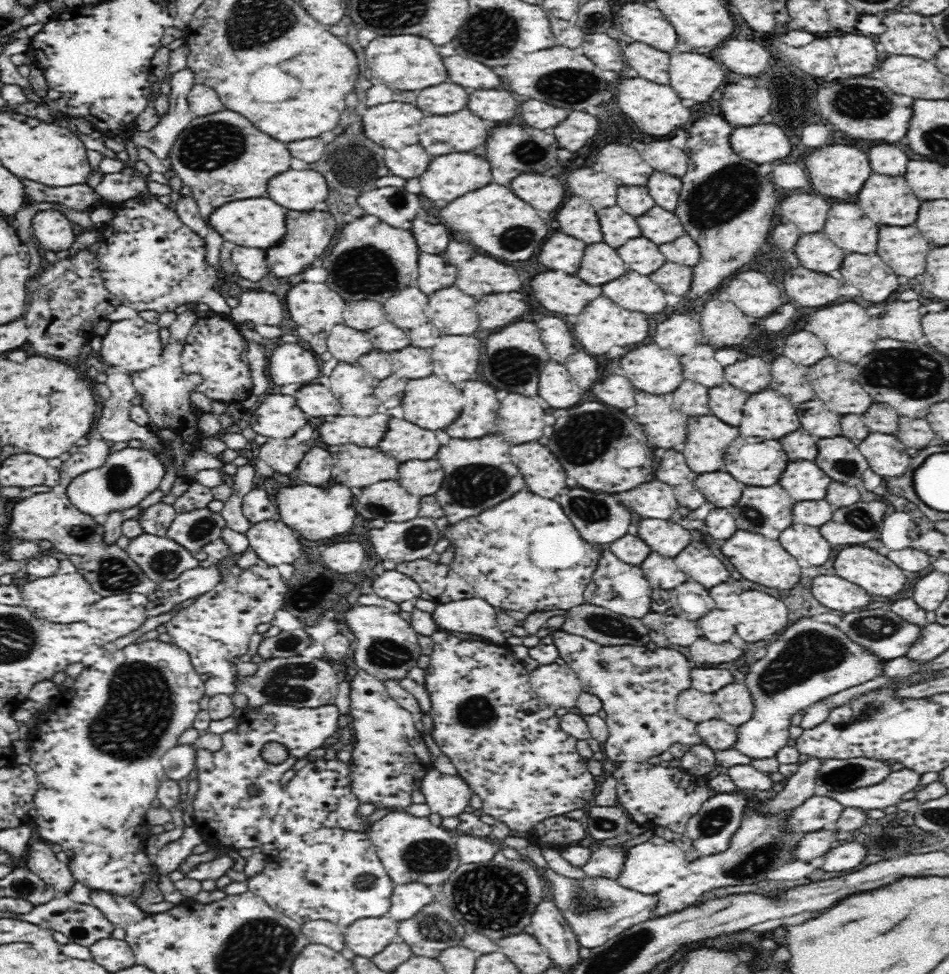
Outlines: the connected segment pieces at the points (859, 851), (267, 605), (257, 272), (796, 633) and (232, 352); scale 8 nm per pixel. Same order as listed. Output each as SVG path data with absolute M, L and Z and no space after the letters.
M856 841L846 842L840 846L832 847L826 853L826 861L821 868L826 872L860 868L860 866L866 864L867 856L867 846Z
M262 563L243 570L240 576L230 574L221 579L213 592L199 595L195 602L180 609L168 622L164 623L166 633L172 637L172 643L190 655L190 662L198 674L213 673L212 678L226 678L226 680L232 678L238 687L238 684L242 684L243 678L237 673L236 660L250 650L250 636L256 631L256 626L270 623L274 619L274 612L283 608L282 602L288 592L286 583L280 577L277 567Z
M236 246L231 252L232 262L236 264L238 275L248 281L258 282L268 274L266 266L266 250L260 248L249 248L246 246Z
M800 616L779 637L779 640L768 645L764 657L750 664L744 683L748 687L748 691L752 693L756 710L754 710L751 720L737 726L735 749L754 760L775 757L778 750L788 744L790 719L800 708L807 709L846 688L864 684L878 676L885 676L883 666L888 660L876 656L869 651L869 648L851 640L845 632L837 628L837 625L814 620L811 616Z
M216 313L208 318L199 318L192 325L182 352L182 370L186 375L202 376L203 382L192 385L194 391L205 394L213 401L238 403L246 400L253 388L251 368L242 360L242 352L242 336L229 314Z

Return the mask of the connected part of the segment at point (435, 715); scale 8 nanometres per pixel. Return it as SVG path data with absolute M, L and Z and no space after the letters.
M437 630L434 634L431 634L431 638L434 646L430 655L429 665L424 668L424 686L430 698L430 715L434 723L430 734L438 749L450 759L450 764L456 767L457 774L468 783L473 793L477 794L482 800L481 812L494 817L500 823L504 823L509 828L510 836L518 836L518 838L526 838L530 841L534 827L538 826L540 822L544 822L548 818L564 815L566 812L572 812L572 810L587 809L593 801L592 796L594 796L594 788L596 788L594 775L588 771L588 766L586 765L587 759L581 758L580 754L578 754L576 749L577 739L560 728L559 718L556 716L555 710L533 693L529 672L526 671L522 662L516 661L512 657L509 647L507 645L496 645L484 640L460 640L455 635L442 630Z

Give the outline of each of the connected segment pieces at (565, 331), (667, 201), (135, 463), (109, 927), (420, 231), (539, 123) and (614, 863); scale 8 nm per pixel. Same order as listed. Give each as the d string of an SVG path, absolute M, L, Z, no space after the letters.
M546 316L536 324L538 324L542 343L552 360L564 364L566 358L578 350L574 346L572 330L564 320L556 316Z
M654 171L647 182L646 186L655 205L669 212L673 212L678 207L681 178Z
M126 447L109 453L106 462L94 470L88 470L72 480L67 487L70 502L82 513L103 520L111 512L126 510L137 506L156 490L166 474L166 467L145 447Z
M58 895L50 902L41 905L33 905L33 909L26 914L17 916L18 919L26 919L49 930L62 932L68 937L69 942L76 942L89 947L91 944L112 936L115 926L104 916L104 913L92 904L80 904L74 902L68 895Z
M416 218L416 220L412 220L410 230L414 234L419 252L443 255L448 242L450 242L449 230L446 230L442 223L428 224L428 222Z
M526 100L520 106L522 112L522 120L532 128L554 128L560 122L569 117L568 109L559 106L550 106L546 102L538 102L538 100Z
M604 844L590 854L588 862L584 866L578 866L588 877L613 878L620 874L624 864L624 852L622 848Z

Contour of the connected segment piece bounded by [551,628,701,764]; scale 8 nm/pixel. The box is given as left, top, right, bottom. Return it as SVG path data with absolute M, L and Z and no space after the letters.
M562 628L551 632L551 638L552 644L558 649L559 657L576 673L583 691L594 694L601 701L609 728L609 737L602 745L602 753L607 760L614 764L642 762L668 751L676 742L690 747L701 742L696 725L680 716L676 706L678 696L691 687L690 674L694 665L686 659L686 654L666 646L658 646L653 650L646 645L602 646L577 634L570 634Z

